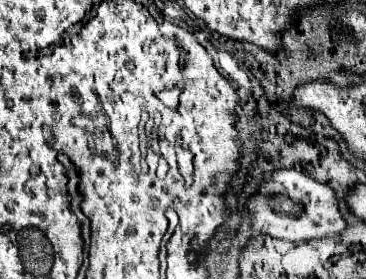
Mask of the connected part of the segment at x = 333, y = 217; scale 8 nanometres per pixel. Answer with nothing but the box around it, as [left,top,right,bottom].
[249,169,347,241]

